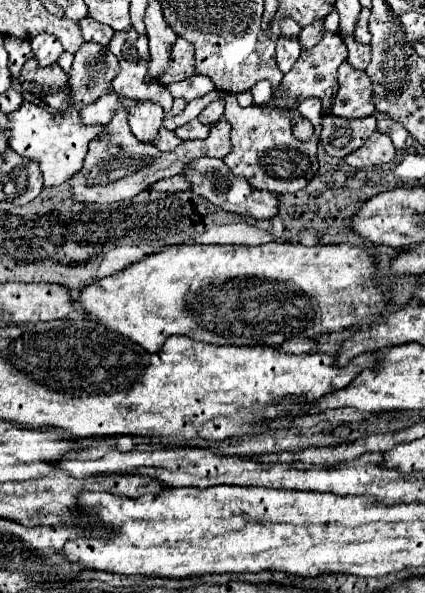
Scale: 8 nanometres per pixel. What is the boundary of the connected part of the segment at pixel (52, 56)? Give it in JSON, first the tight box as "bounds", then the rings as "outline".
{"bounds":[30,32,64,66],"outline":[[[46,32],[34,36],[30,40],[30,44],[32,44],[32,52],[40,66],[54,64],[58,60],[58,56],[64,52],[62,44],[58,44],[58,38],[54,34],[46,34]]]}

